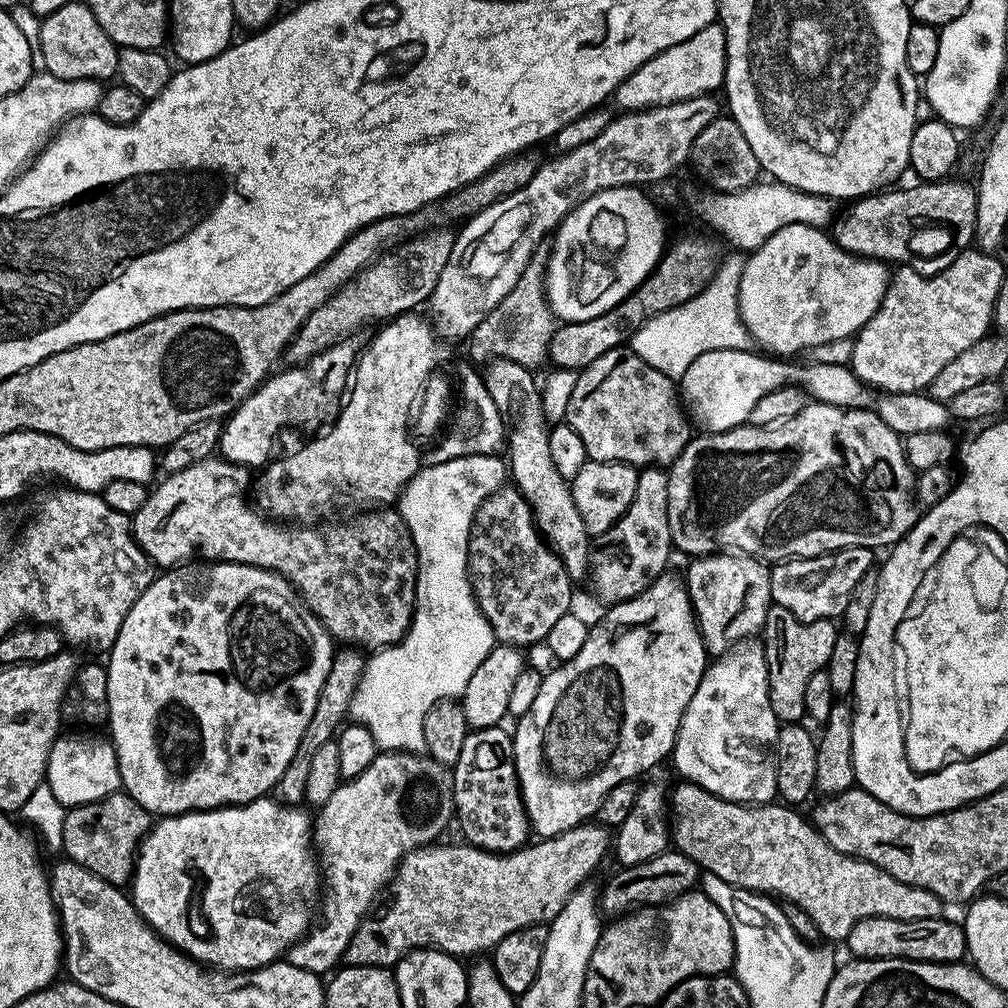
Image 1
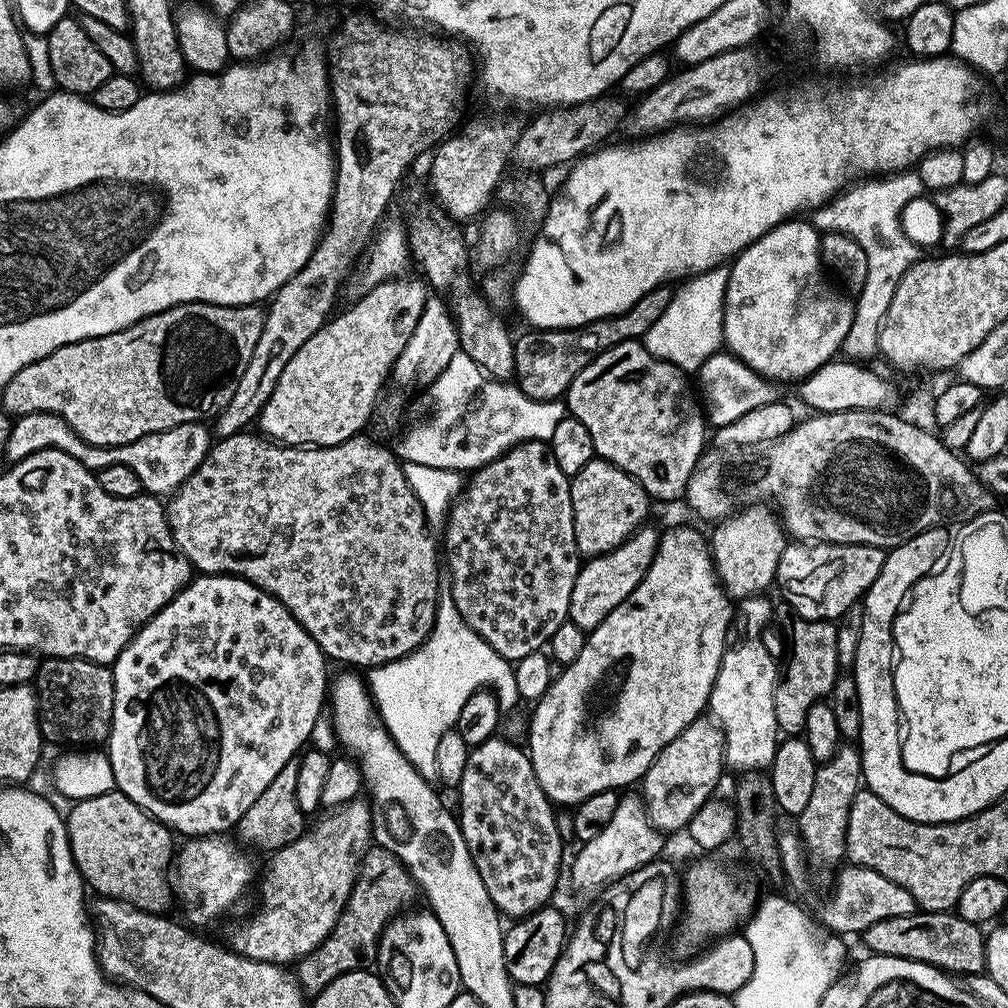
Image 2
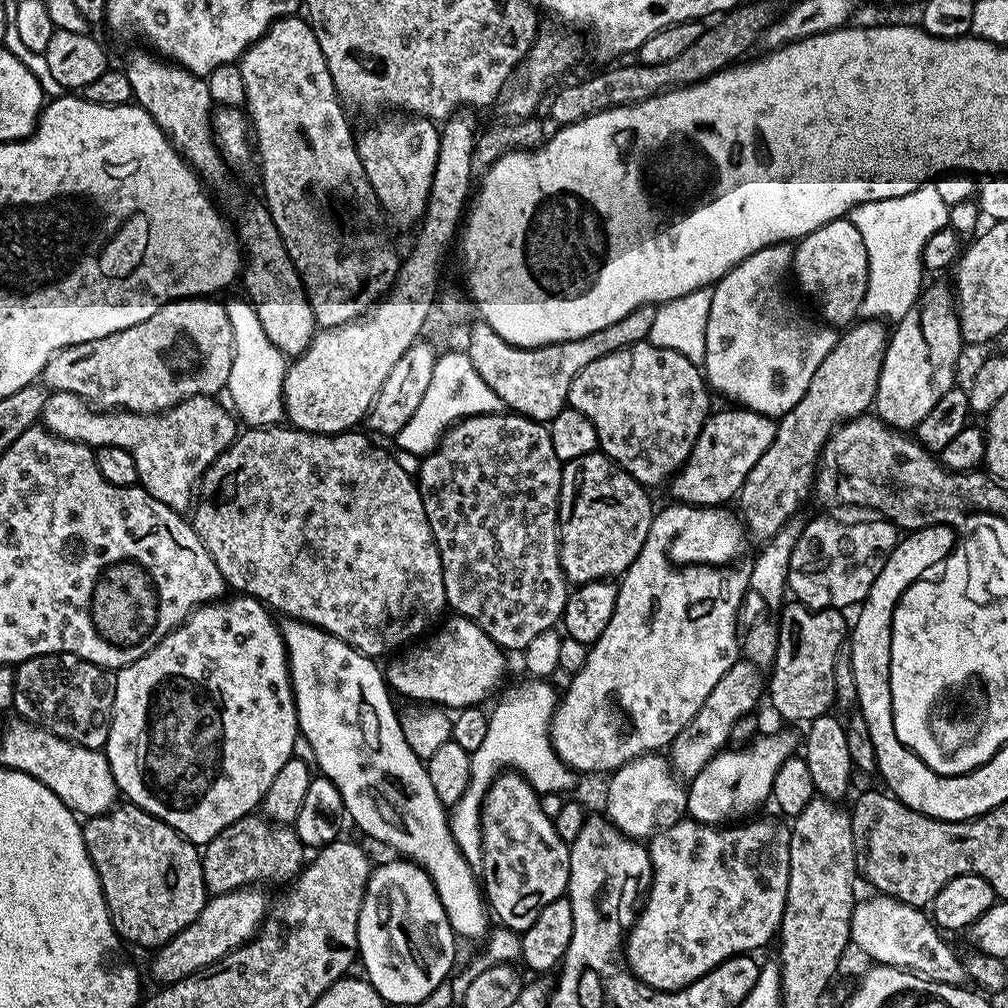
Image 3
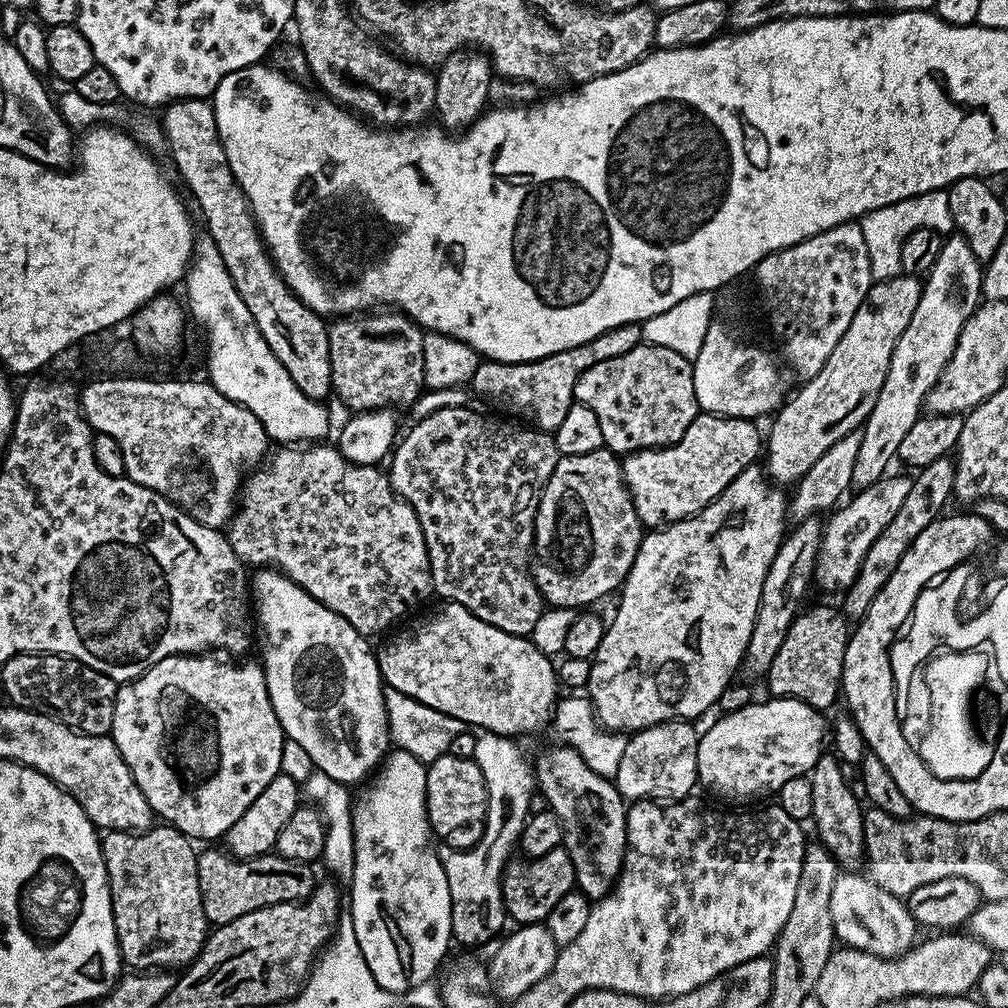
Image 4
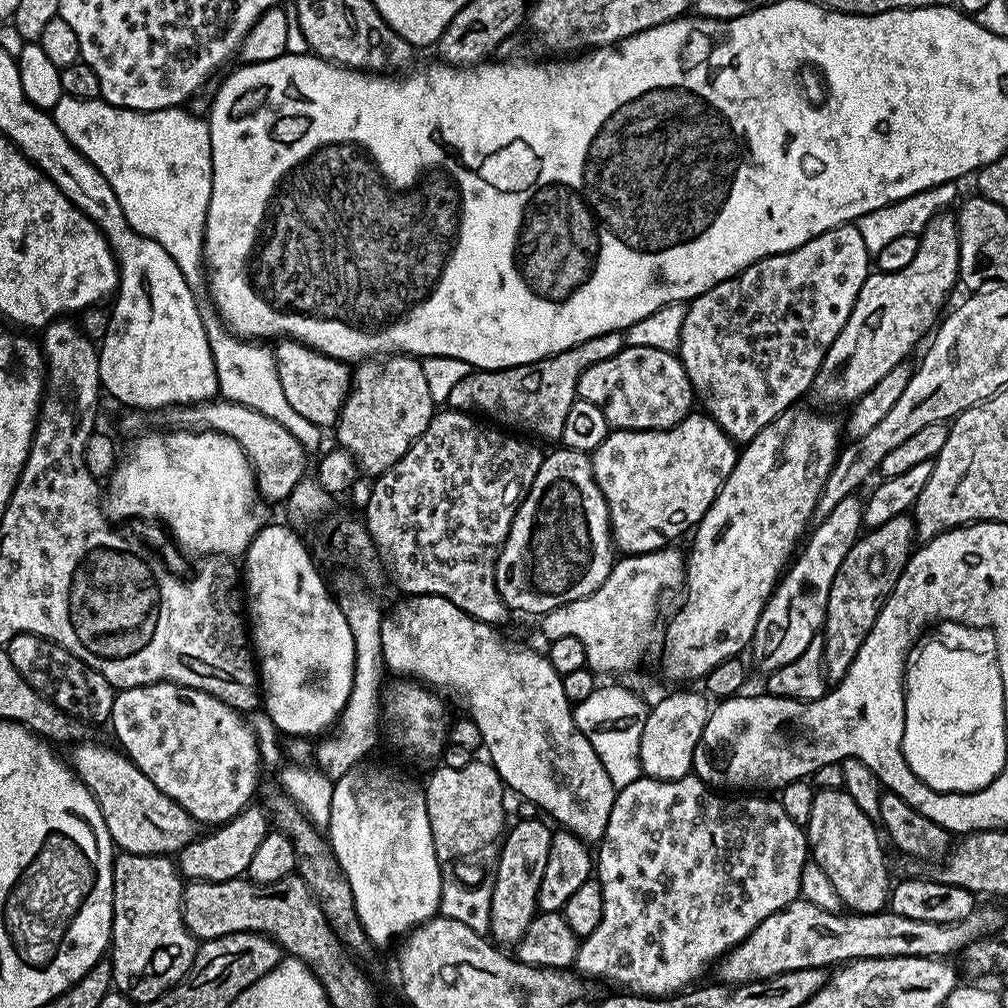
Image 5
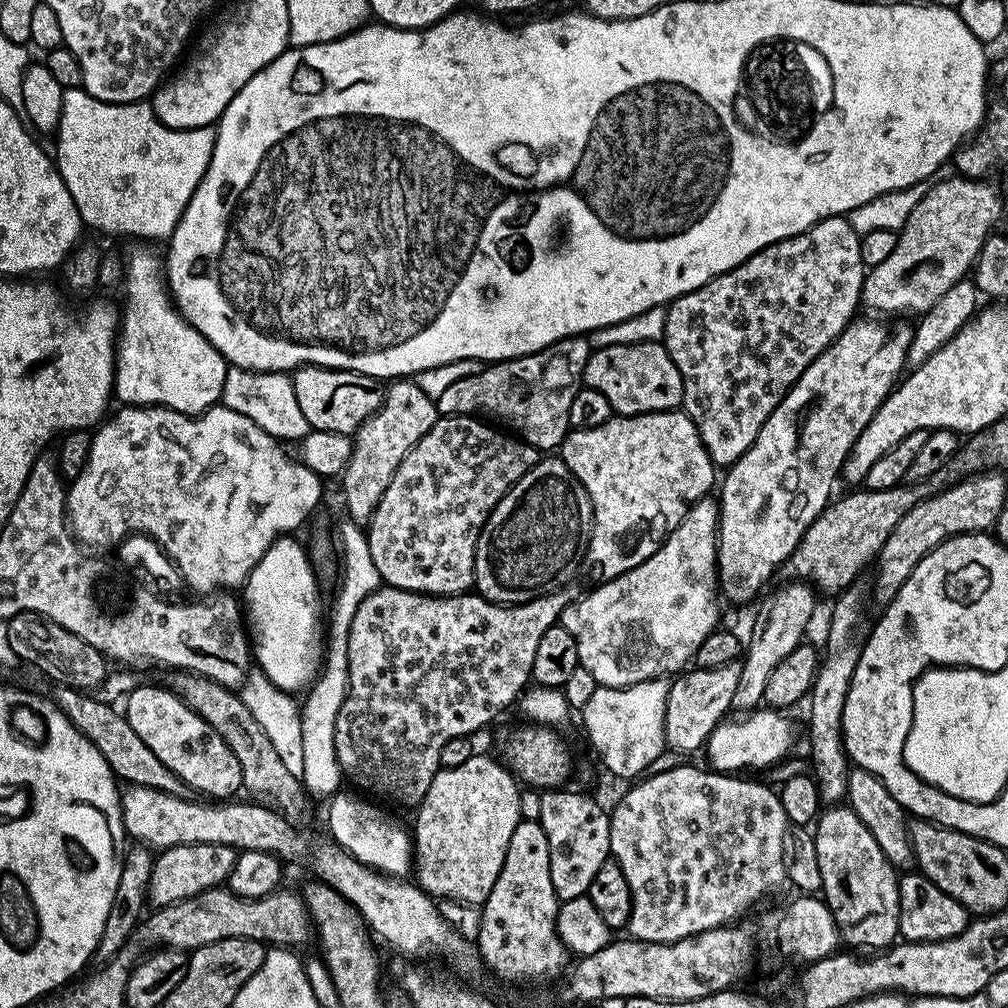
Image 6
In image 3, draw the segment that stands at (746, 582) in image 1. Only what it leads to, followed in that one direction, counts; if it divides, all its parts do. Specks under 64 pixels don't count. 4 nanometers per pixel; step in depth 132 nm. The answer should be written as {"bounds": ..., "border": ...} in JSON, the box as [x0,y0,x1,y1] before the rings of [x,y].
{"bounds":[738,318,889,541],"border":[[[876,318],[861,319],[847,330],[841,331],[834,350],[830,350],[822,366],[814,370],[814,378],[810,378],[810,386],[806,386],[806,394],[802,394],[800,401],[786,415],[779,417],[770,450],[766,450],[766,454],[762,454],[758,462],[754,462],[754,470],[750,470],[738,493],[738,501],[740,500],[738,512],[753,541],[769,541],[782,530],[782,526],[785,526],[789,519],[801,511],[800,503],[807,498],[808,492],[810,496],[810,489],[814,484],[820,453],[823,452],[833,432],[846,421],[865,415],[873,407],[889,335],[889,329]]]}

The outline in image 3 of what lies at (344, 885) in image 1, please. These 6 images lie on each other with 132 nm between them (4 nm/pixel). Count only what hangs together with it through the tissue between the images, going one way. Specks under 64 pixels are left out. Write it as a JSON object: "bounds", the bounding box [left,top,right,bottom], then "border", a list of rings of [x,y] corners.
{"bounds":[152,886,269,986],"border":[[[249,886],[239,892],[221,892],[213,895],[204,905],[204,909],[194,918],[186,930],[182,930],[168,944],[160,945],[152,960],[152,976],[157,985],[167,986],[184,980],[210,967],[226,954],[248,943],[260,930],[269,911],[269,901],[264,901],[263,891]]]}

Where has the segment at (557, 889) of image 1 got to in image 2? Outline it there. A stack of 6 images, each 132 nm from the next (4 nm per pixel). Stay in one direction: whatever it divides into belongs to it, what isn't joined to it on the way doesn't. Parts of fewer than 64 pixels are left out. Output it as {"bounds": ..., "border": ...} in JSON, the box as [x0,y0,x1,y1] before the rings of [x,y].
{"bounds":[298,846,418,993],"border":[[[379,846],[369,847],[356,873],[356,884],[349,895],[348,904],[337,918],[332,932],[312,953],[298,961],[298,979],[305,993],[318,993],[330,986],[334,978],[347,972],[371,969],[378,960],[380,935],[384,927],[394,916],[401,915],[415,896],[418,896],[416,881],[403,862],[390,854],[390,850]]]}

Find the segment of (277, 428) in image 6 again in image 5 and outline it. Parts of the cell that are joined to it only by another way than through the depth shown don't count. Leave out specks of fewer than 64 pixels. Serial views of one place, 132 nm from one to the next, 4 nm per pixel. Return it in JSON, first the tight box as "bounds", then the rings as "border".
{"bounds":[200,306,322,450],"border":[[[204,306],[200,309],[200,317],[206,326],[206,338],[210,342],[210,354],[214,354],[214,366],[218,378],[218,392],[225,400],[233,400],[235,404],[246,406],[250,410],[258,410],[258,414],[266,414],[266,418],[274,418],[298,442],[302,442],[305,450],[313,450],[320,444],[322,430],[314,422],[302,418],[294,406],[282,394],[282,382],[278,382],[276,357],[271,347],[260,342],[253,342],[248,338],[241,338],[235,332],[229,332],[223,320],[216,315],[211,307]]]}

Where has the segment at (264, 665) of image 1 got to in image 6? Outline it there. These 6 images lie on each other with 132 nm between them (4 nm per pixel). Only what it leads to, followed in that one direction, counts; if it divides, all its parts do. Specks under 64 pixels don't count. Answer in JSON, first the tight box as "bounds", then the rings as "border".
{"bounds":[126,686,242,798],"border":[[[157,686],[157,688],[134,689],[128,696],[126,715],[134,734],[138,734],[138,738],[142,738],[142,742],[146,742],[146,746],[150,746],[150,750],[154,750],[158,762],[167,766],[182,783],[188,785],[193,793],[205,792],[208,795],[205,797],[208,798],[232,798],[235,797],[232,795],[236,791],[238,793],[241,791],[242,770],[238,766],[238,758],[234,758],[230,746],[226,746],[226,742],[218,734],[218,730],[214,730],[214,726],[210,726],[198,714],[194,714],[194,710],[190,710],[190,706],[183,704],[167,688]]]}

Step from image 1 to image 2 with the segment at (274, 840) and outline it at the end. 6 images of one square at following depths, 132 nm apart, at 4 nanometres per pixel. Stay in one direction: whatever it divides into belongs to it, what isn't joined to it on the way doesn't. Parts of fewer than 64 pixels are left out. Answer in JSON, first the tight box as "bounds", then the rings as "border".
{"bounds":[174,834,252,930],"border":[[[224,834],[197,836],[185,839],[181,848],[179,845],[174,860],[174,896],[178,908],[180,904],[184,911],[183,919],[193,929],[204,930],[207,924],[226,915],[243,898],[252,880],[252,860],[247,856],[249,853],[242,850],[235,839],[228,839],[232,838]]]}

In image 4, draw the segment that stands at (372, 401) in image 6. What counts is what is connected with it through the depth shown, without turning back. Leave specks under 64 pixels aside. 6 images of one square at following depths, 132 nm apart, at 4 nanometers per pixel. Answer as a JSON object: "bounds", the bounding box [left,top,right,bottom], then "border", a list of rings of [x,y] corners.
{"bounds":[162,98,332,401],"border":[[[201,98],[199,100],[174,100],[171,104],[163,109],[164,124],[162,123],[162,136],[166,141],[166,148],[168,144],[168,152],[172,155],[172,164],[176,167],[178,175],[184,179],[186,187],[192,191],[192,196],[196,199],[196,204],[200,207],[200,212],[204,215],[204,224],[207,235],[212,237],[214,246],[218,246],[218,254],[222,254],[222,262],[226,262],[226,270],[230,270],[230,278],[234,278],[234,286],[238,290],[238,294],[242,294],[242,302],[246,302],[246,306],[250,310],[250,314],[254,314],[254,322],[258,326],[258,330],[262,334],[262,338],[266,338],[266,346],[270,346],[270,350],[274,350],[274,358],[278,358],[278,362],[282,362],[282,366],[286,366],[286,374],[290,374],[290,378],[294,382],[294,386],[298,386],[298,390],[302,394],[311,398],[311,400],[323,401],[324,395],[329,395],[332,392],[332,371],[330,370],[330,342],[328,341],[328,324],[325,317],[320,316],[314,310],[310,310],[301,302],[298,297],[293,294],[287,286],[285,286],[283,279],[276,270],[276,265],[270,259],[267,248],[264,247],[259,231],[256,227],[256,219],[252,217],[252,210],[248,206],[248,200],[244,196],[244,192],[238,186],[238,182],[234,178],[234,174],[230,170],[230,166],[226,162],[226,150],[220,141],[220,135],[216,129],[216,119],[214,118],[214,110],[211,103],[207,99]]]}

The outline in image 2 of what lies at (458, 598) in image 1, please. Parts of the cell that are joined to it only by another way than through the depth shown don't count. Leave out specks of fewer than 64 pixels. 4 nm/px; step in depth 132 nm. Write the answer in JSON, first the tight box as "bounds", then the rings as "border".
{"bounds":[366,594,521,782],"border":[[[451,594],[441,595],[436,604],[436,621],[420,647],[414,649],[409,656],[391,660],[377,668],[367,669],[366,683],[372,693],[372,702],[380,714],[380,721],[384,729],[394,738],[398,750],[406,754],[410,766],[422,774],[430,782],[439,781],[438,774],[438,741],[442,734],[453,731],[458,722],[458,714],[462,714],[462,706],[470,699],[470,694],[481,690],[491,690],[496,694],[496,701],[500,703],[501,713],[508,714],[514,704],[521,703],[518,694],[518,682],[513,661],[502,658],[494,646],[490,646],[472,629],[458,614],[458,606],[454,604]]]}

